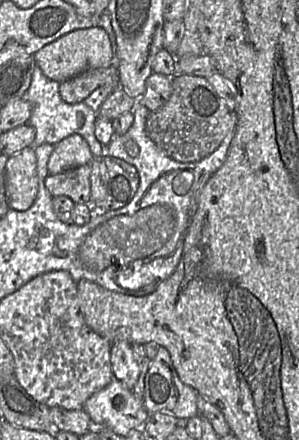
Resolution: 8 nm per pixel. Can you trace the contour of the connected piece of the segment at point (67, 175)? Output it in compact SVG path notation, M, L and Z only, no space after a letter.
M90 164L82 165L58 174L47 175L45 187L54 198L67 196L74 204L91 203Z

